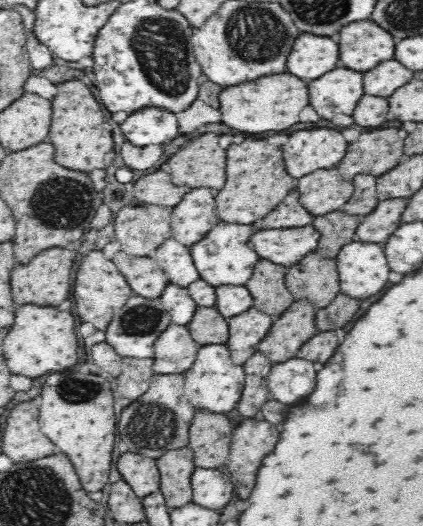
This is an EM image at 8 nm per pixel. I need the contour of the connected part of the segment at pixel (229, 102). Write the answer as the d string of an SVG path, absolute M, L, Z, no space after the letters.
M277 74L277 76L265 76L257 78L257 82L243 82L241 86L229 86L219 96L219 110L223 124L229 128L235 128L239 132L281 132L289 126L299 122L299 112L309 104L309 92L307 84L299 80L293 74Z

